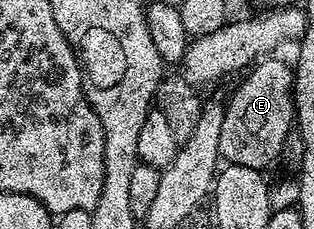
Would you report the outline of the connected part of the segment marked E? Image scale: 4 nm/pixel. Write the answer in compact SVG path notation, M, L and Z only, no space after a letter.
M269 57L258 62L243 78L243 83L236 89L231 99L226 102L223 119L223 133L220 139L220 156L228 163L244 165L256 171L266 170L275 158L279 159L284 152L286 138L292 134L296 105L293 102L294 70L289 68L277 57Z

